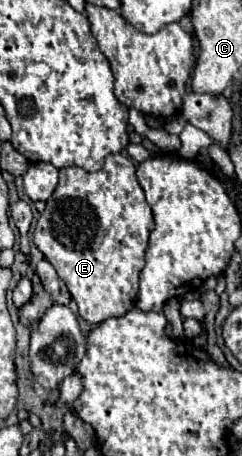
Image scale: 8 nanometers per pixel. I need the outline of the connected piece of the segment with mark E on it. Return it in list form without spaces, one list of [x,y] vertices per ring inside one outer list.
[[[118,152],[110,154],[104,168],[98,172],[86,172],[78,166],[60,170],[60,184],[48,198],[46,210],[38,218],[32,240],[68,286],[74,302],[78,304],[80,318],[92,326],[98,326],[106,318],[124,316],[128,310],[132,310],[138,298],[138,276],[144,268],[144,252],[152,226],[152,210],[136,180],[136,166],[126,152]]]

